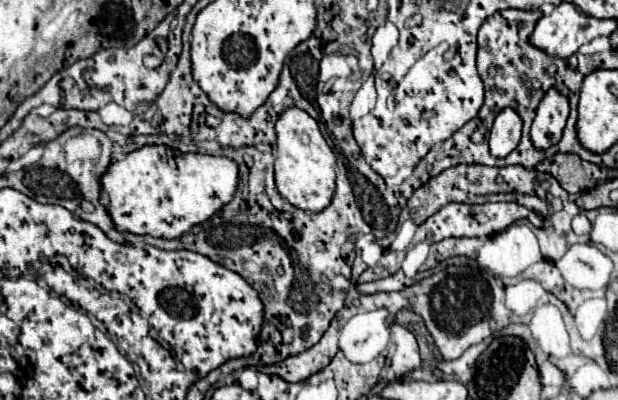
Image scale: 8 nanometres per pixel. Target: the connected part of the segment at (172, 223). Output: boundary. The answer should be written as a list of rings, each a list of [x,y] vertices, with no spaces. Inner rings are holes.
[[[147,145],[129,153],[123,161],[115,161],[109,173],[101,177],[101,185],[109,195],[109,213],[119,231],[175,239],[193,225],[207,221],[233,199],[237,163],[203,153],[175,155],[169,147]]]

